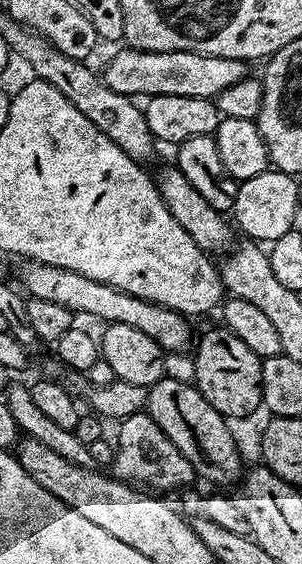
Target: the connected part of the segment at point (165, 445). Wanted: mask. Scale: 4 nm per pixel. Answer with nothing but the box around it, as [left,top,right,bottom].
[112,410,195,493]

